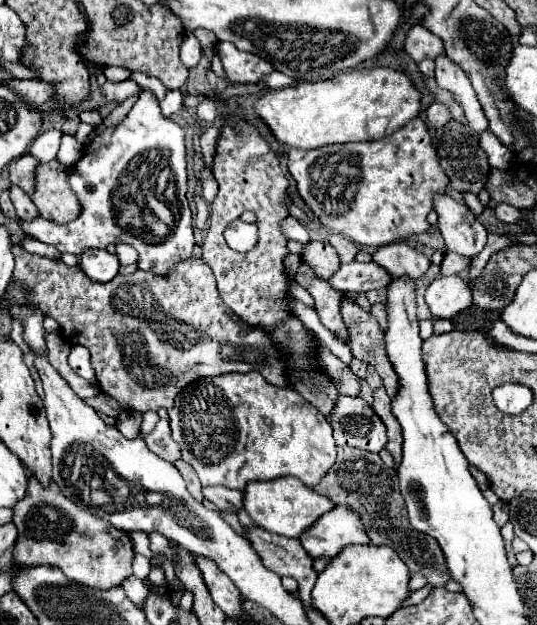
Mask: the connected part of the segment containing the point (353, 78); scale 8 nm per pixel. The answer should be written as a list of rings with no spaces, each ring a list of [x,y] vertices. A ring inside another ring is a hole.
[[[373,67],[373,69],[351,69],[335,75],[327,81],[299,81],[287,89],[269,91],[261,95],[255,103],[255,115],[265,121],[275,139],[287,147],[299,149],[317,149],[335,143],[353,143],[353,141],[371,141],[391,135],[401,129],[405,123],[417,117],[421,107],[421,93],[411,83],[411,79],[391,67]]]

